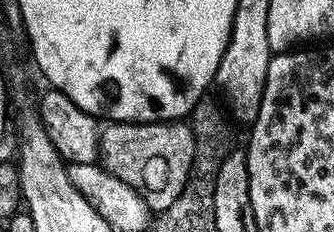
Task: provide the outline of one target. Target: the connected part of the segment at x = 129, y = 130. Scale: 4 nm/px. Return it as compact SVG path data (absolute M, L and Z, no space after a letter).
M184 120L148 121L142 125L114 121L101 130L100 164L115 179L123 179L123 183L131 186L145 201L145 206L157 215L164 214L179 199L193 170L194 159L193 126Z

